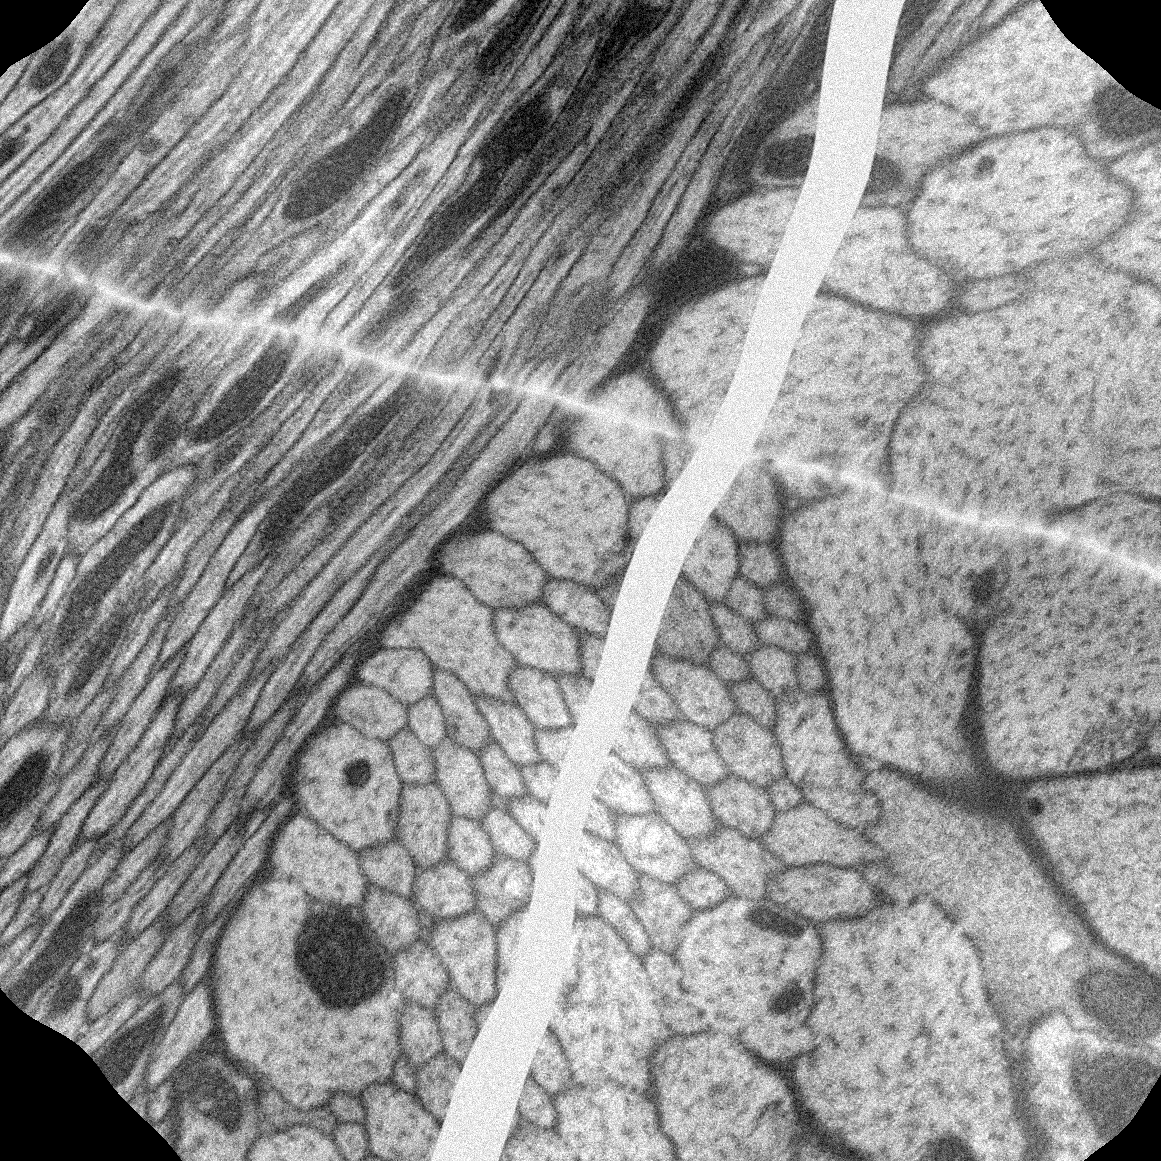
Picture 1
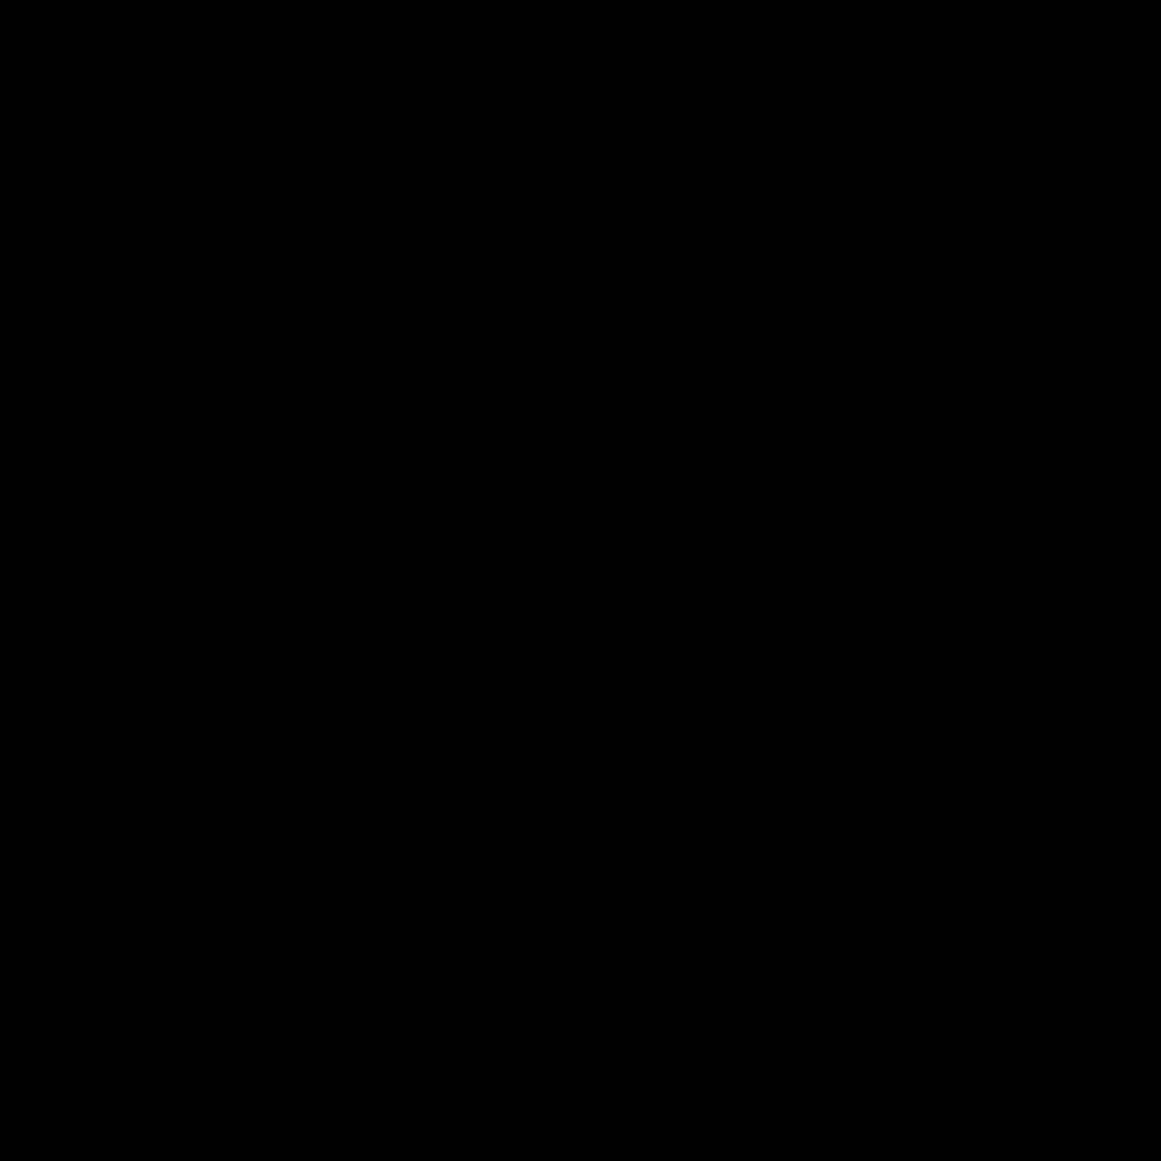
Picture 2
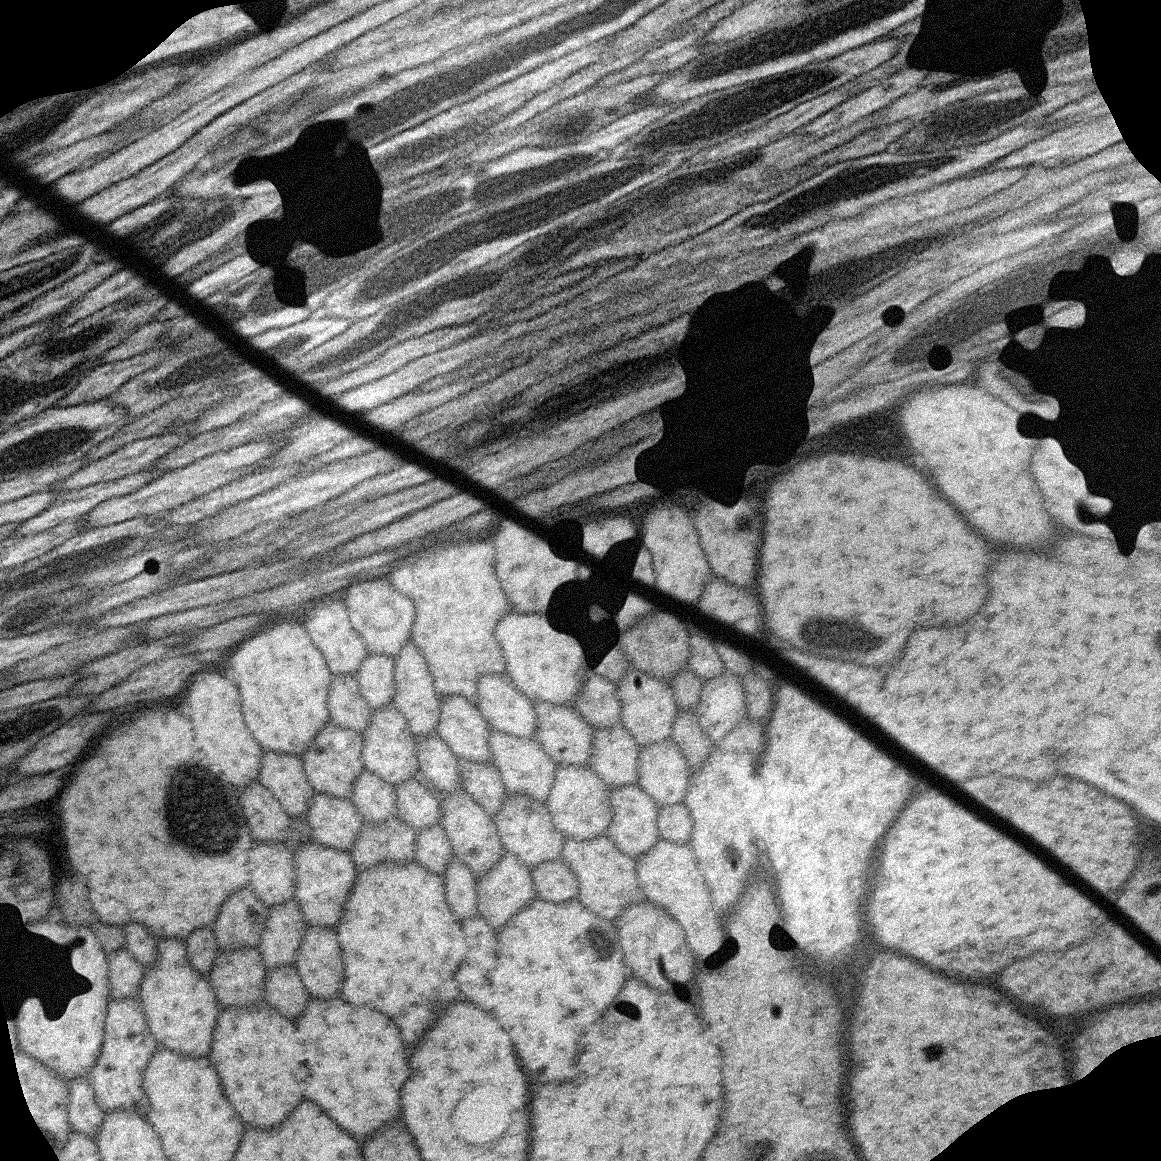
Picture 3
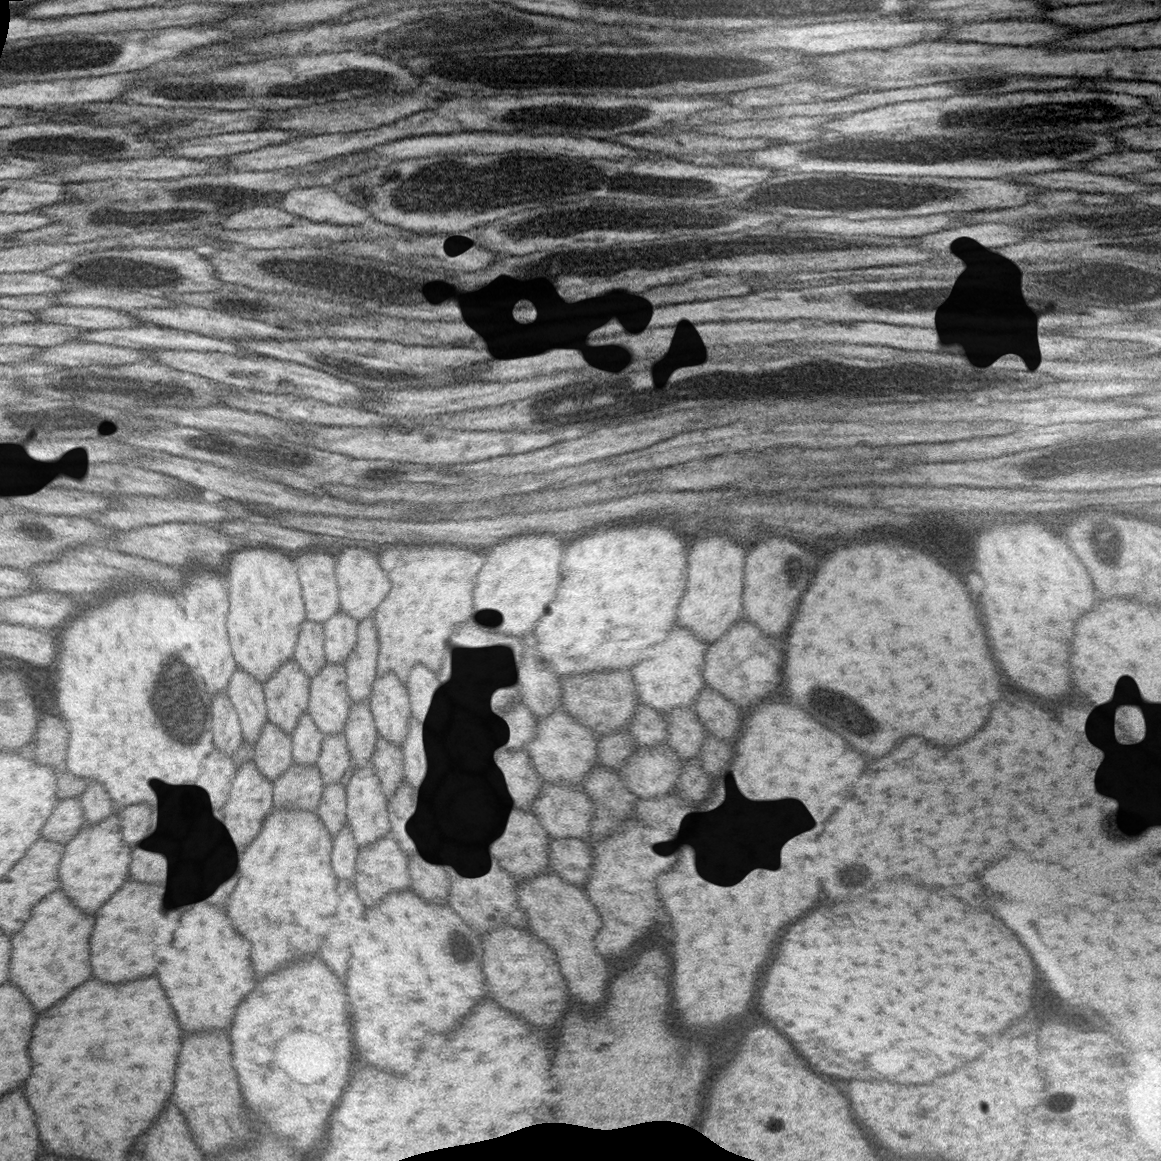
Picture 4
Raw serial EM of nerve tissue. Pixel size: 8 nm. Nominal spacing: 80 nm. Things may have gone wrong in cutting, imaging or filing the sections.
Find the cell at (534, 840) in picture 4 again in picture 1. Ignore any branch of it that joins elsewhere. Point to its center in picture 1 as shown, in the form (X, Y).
(746, 806)

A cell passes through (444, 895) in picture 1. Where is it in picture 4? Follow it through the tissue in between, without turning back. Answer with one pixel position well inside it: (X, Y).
(273, 752)

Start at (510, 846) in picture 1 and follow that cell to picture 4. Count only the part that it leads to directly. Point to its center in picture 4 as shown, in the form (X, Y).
(333, 759)

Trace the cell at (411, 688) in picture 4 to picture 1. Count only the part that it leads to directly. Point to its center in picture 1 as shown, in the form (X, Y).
(540, 696)

